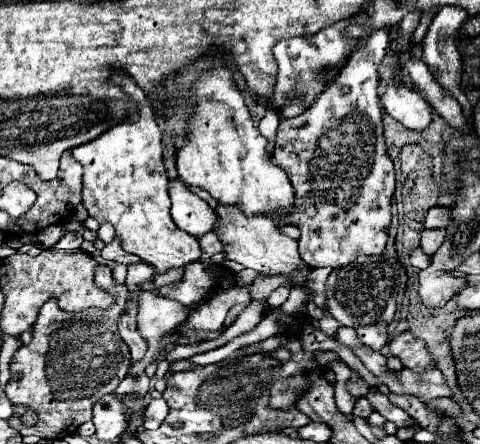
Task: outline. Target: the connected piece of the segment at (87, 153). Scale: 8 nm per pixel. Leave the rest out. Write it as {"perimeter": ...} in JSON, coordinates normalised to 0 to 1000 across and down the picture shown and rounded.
{"perimeter":[[[240,164],[231,182],[290,232],[290,273],[256,273],[210,309],[148,340],[173,372],[173,462],[206,502],[227,498],[240,511],[260,565],[306,583],[327,610],[415,588],[421,574],[415,543],[377,520],[352,484],[356,448],[348,435],[352,403],[340,372],[335,291],[319,264],[315,232],[265,164]]]}

